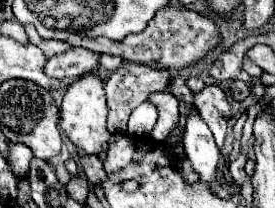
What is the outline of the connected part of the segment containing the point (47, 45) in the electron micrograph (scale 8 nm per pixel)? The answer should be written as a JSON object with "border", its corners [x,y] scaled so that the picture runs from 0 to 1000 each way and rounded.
{"border":[[[91,130],[91,139],[98,139],[98,168],[105,168],[105,197],[113,197],[120,216],[135,216],[171,274],[200,274],[200,264],[215,264],[215,255],[229,255],[236,236],[258,226],[258,216],[236,207],[236,197],[171,197],[171,188],[142,178],[120,130]]]}

